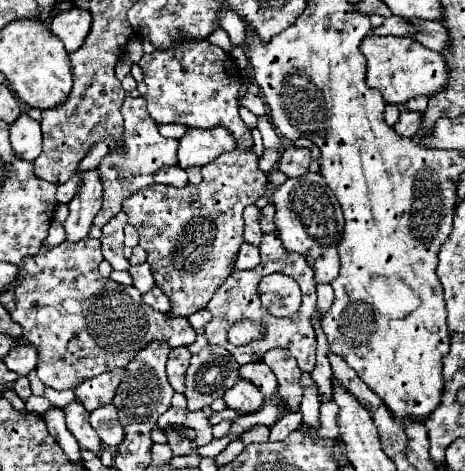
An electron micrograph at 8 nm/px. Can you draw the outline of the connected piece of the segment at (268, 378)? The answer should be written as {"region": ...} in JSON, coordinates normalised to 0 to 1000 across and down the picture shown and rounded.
{"region":[[[563,766],[520,775],[520,779],[516,779],[516,805],[529,805],[529,809],[546,813],[546,817],[563,830],[563,839],[572,839],[572,843],[589,839],[589,834],[594,834],[594,822],[598,822],[589,792],[585,792],[581,779],[572,779],[572,771],[563,771]]]}

